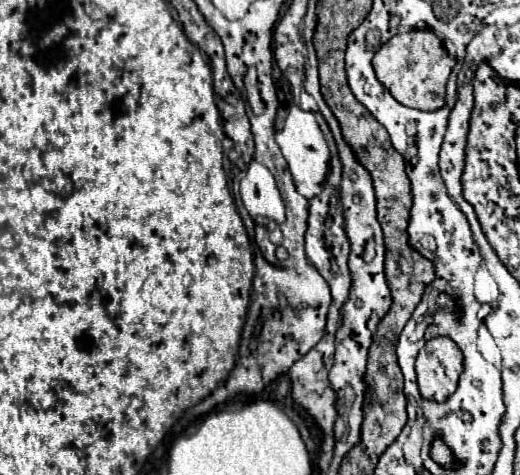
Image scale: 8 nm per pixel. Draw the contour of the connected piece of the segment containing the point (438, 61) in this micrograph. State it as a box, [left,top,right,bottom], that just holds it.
[374,30,454,110]

